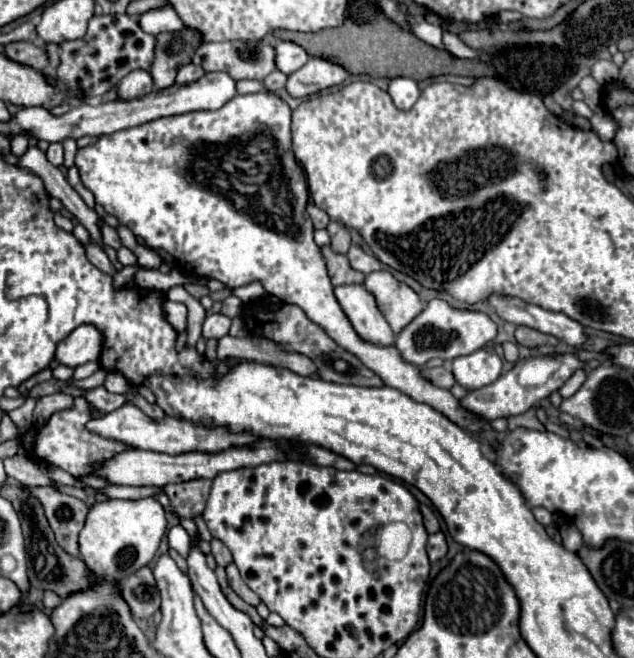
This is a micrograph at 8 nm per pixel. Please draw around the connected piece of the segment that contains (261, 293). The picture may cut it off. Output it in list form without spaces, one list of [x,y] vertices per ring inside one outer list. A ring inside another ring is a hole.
[[[253,282],[249,285],[235,288],[232,290],[232,294],[239,297],[245,304],[268,295],[259,282]]]

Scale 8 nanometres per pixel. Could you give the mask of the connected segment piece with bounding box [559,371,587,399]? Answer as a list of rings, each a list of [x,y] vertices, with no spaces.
[[[577,371],[577,373],[575,373],[575,375],[573,375],[573,377],[571,377],[571,379],[569,379],[561,389],[559,389],[561,397],[563,397],[563,399],[569,399],[569,397],[571,397],[579,387],[581,387],[581,383],[585,381],[585,375],[587,375],[585,371]]]

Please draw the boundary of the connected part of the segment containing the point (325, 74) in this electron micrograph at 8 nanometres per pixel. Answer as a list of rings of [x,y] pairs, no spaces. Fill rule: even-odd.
[[[309,57],[309,61],[301,69],[287,77],[285,89],[291,97],[305,97],[321,89],[341,85],[347,81],[347,77],[349,73],[341,65],[335,65],[321,57]]]

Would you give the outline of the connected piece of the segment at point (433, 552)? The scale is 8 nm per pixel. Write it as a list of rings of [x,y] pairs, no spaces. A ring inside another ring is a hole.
[[[441,531],[429,535],[429,541],[427,541],[427,555],[429,555],[429,559],[431,559],[431,561],[437,561],[437,559],[441,559],[445,553],[447,553],[445,535],[443,535]]]

